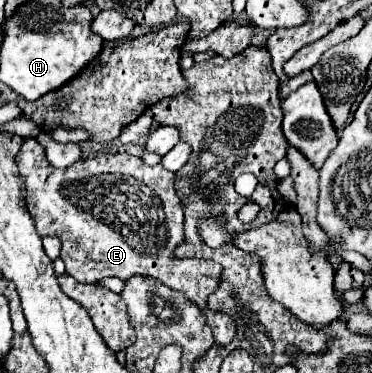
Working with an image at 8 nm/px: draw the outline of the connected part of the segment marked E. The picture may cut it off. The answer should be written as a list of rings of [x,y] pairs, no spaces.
[[[26,139],[20,153],[18,153],[18,169],[22,177],[26,179],[26,191],[28,191],[28,207],[30,215],[34,217],[38,233],[44,235],[56,235],[62,239],[62,253],[60,257],[66,263],[66,273],[72,275],[80,283],[98,283],[104,277],[118,277],[122,281],[142,275],[158,279],[160,283],[184,293],[194,301],[202,313],[206,313],[206,319],[210,321],[210,327],[214,329],[216,345],[228,345],[236,335],[236,323],[230,315],[220,311],[208,309],[208,295],[214,293],[220,285],[222,277],[222,265],[216,261],[194,261],[194,259],[182,259],[174,261],[172,251],[176,245],[182,243],[182,203],[174,189],[176,175],[166,171],[160,163],[150,167],[136,155],[126,155],[126,151],[120,153],[98,153],[96,157],[80,159],[74,165],[60,169],[52,167],[44,153],[42,145],[34,139]]]

